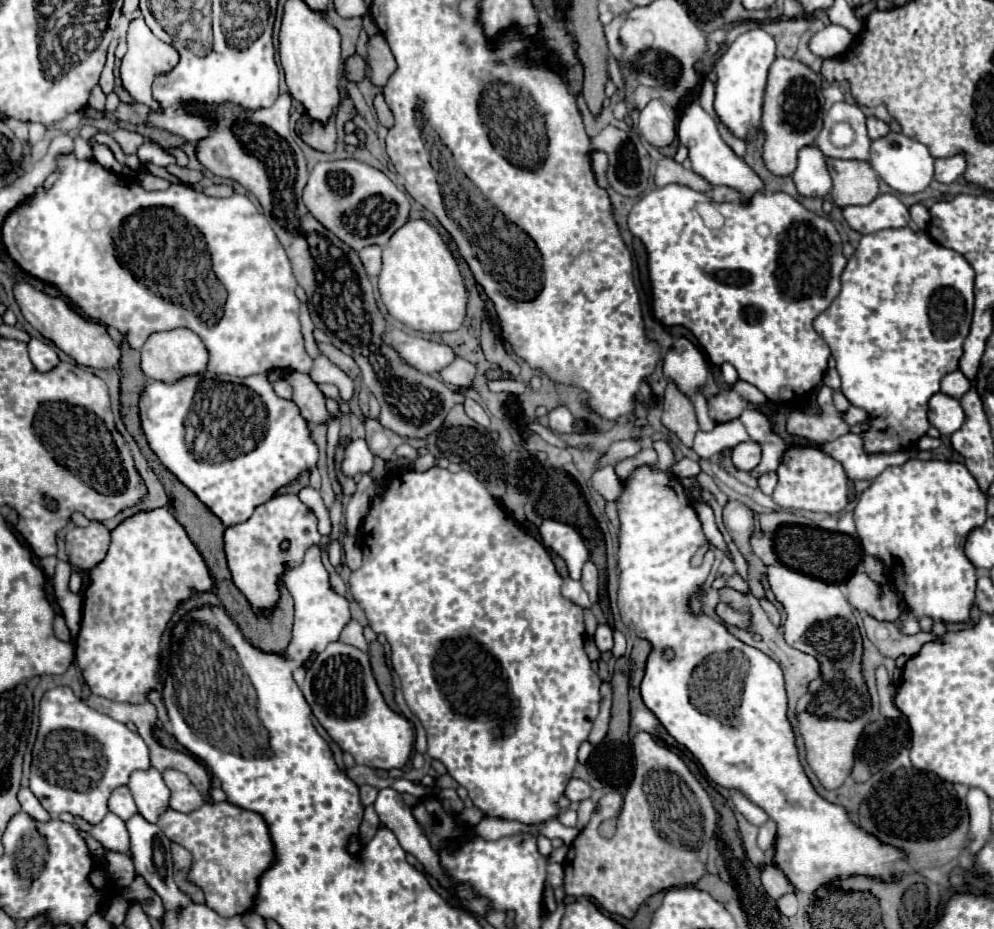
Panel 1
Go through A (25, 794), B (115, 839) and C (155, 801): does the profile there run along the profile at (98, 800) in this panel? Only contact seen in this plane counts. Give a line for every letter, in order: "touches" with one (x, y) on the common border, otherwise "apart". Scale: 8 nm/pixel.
A: touches (39, 800)
B: touches (89, 821)
C: touches (136, 770)

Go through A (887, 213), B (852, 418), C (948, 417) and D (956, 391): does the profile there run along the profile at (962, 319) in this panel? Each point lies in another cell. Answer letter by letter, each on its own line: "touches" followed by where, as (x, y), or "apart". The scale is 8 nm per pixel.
A: touches (886, 228)
B: touches (863, 410)
C: touches (927, 408)
D: touches (944, 376)

